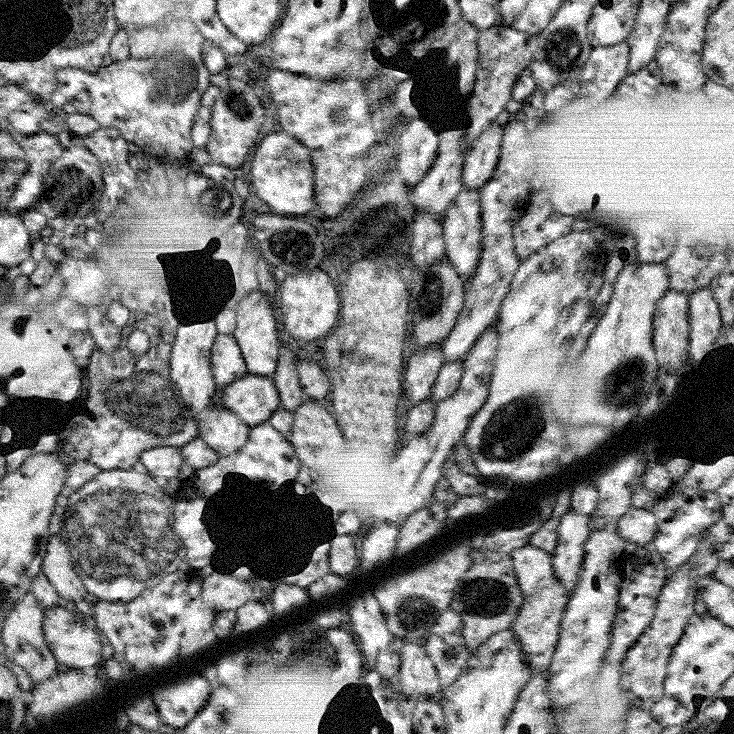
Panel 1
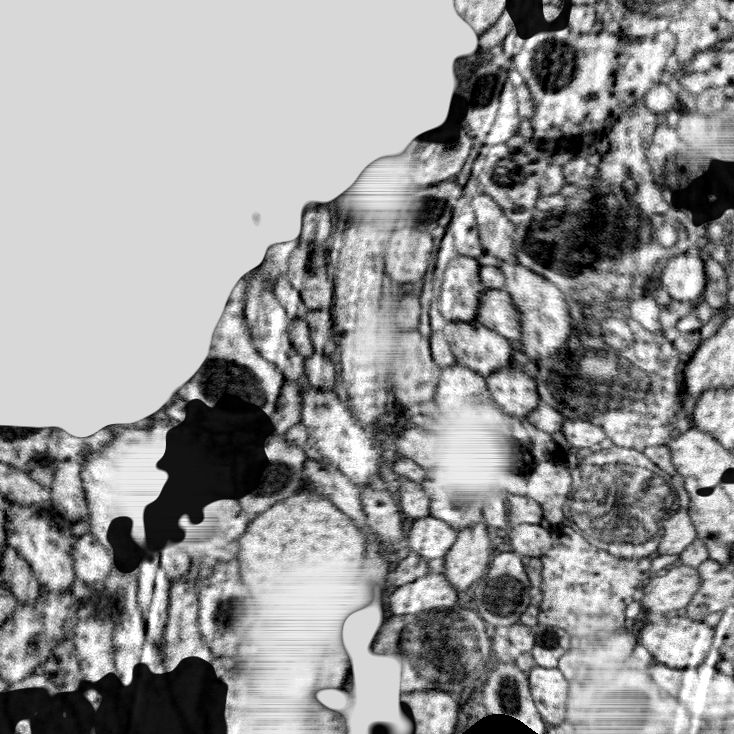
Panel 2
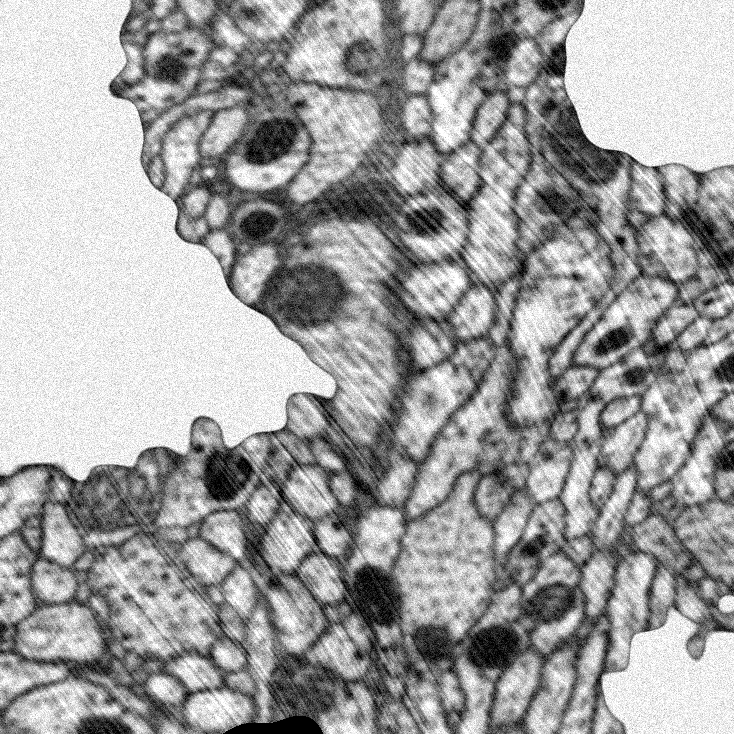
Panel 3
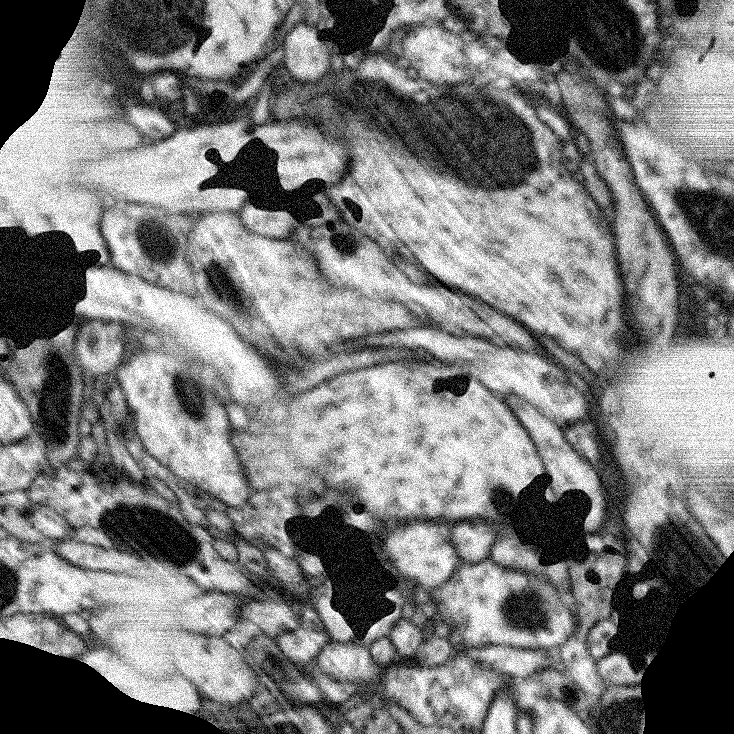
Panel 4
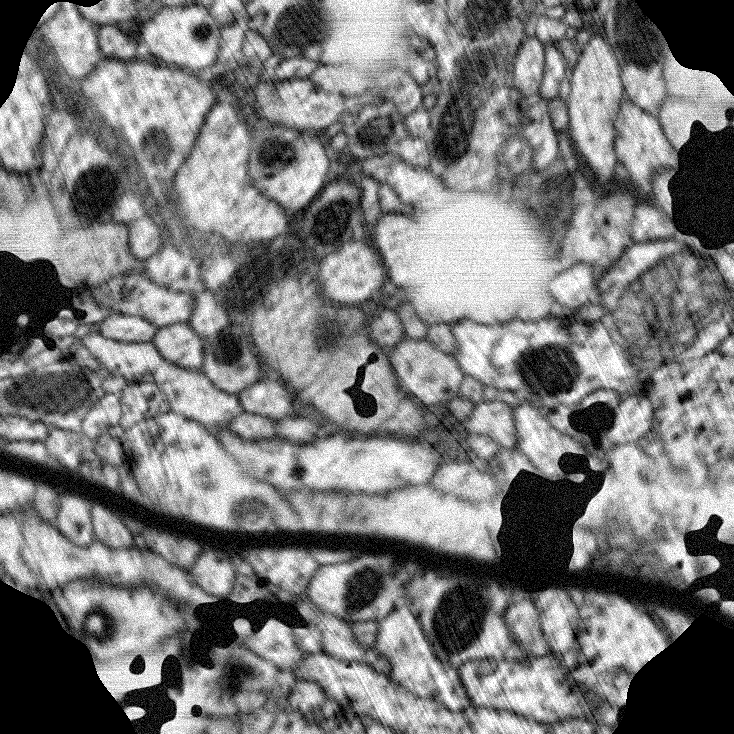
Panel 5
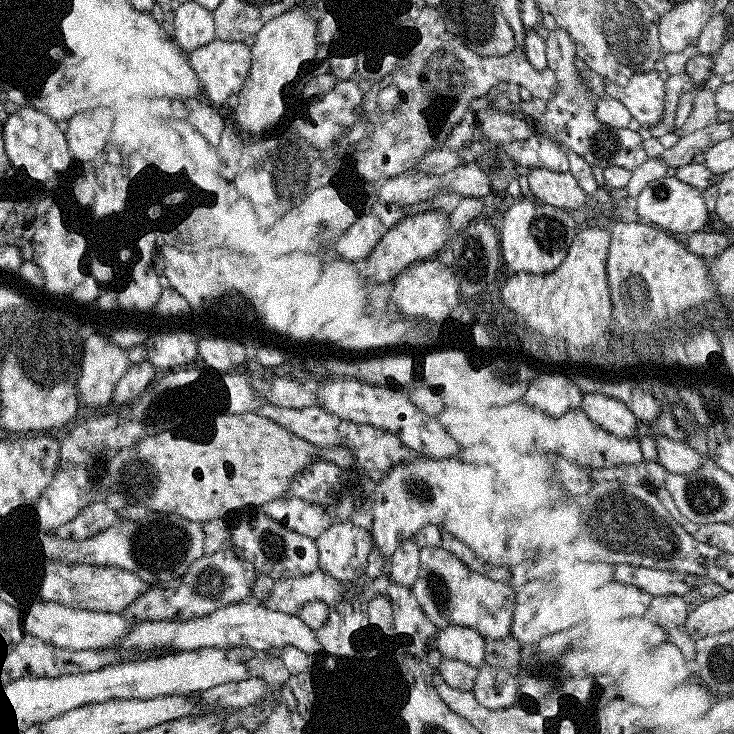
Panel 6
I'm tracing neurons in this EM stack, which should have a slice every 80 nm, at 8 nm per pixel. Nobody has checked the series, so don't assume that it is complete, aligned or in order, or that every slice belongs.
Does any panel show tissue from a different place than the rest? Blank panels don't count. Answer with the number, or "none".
4

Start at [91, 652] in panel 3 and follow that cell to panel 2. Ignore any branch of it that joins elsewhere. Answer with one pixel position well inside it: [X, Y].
[679, 642]

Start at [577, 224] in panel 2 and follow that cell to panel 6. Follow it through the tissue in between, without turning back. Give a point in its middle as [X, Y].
[441, 77]

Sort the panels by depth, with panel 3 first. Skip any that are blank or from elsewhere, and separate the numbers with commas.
3, 6, 5, 1, 2

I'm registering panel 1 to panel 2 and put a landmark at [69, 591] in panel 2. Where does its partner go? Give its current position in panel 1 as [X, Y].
[661, 554]

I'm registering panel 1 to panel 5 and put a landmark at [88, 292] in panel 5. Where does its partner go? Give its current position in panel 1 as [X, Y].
[481, 73]

